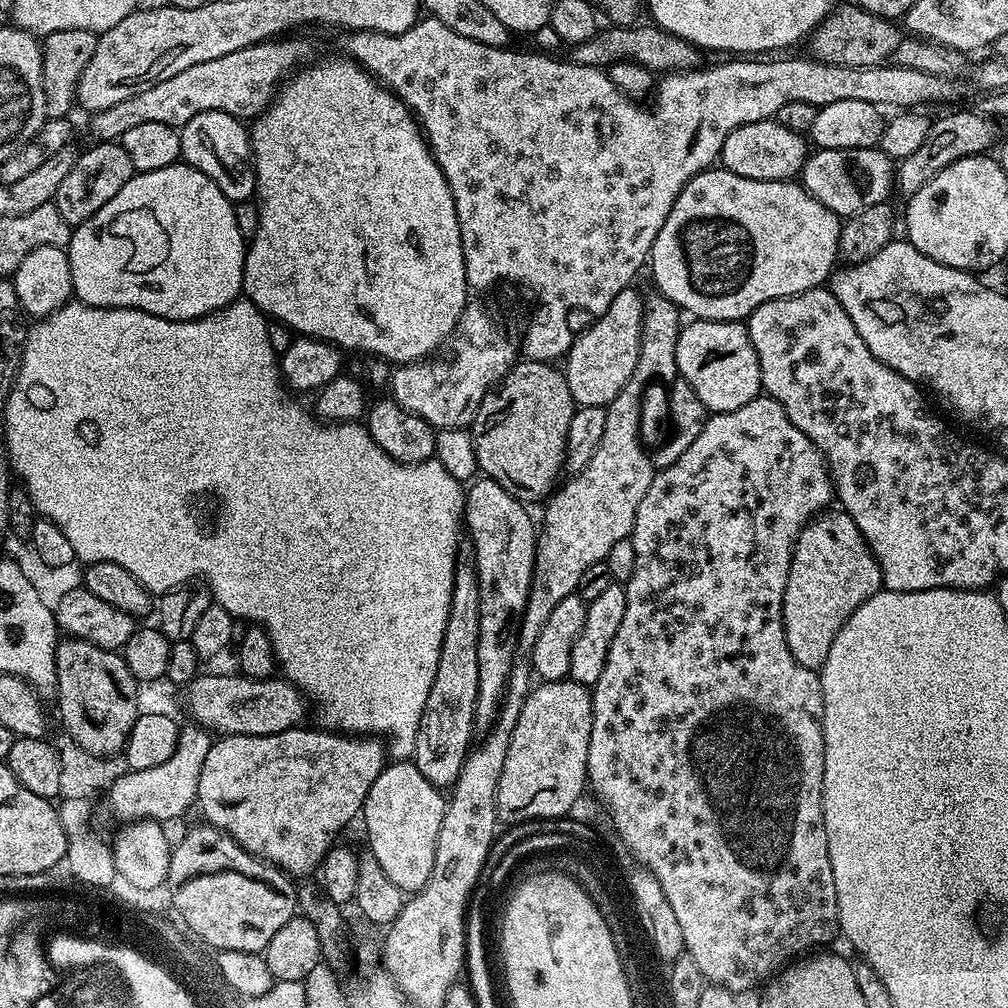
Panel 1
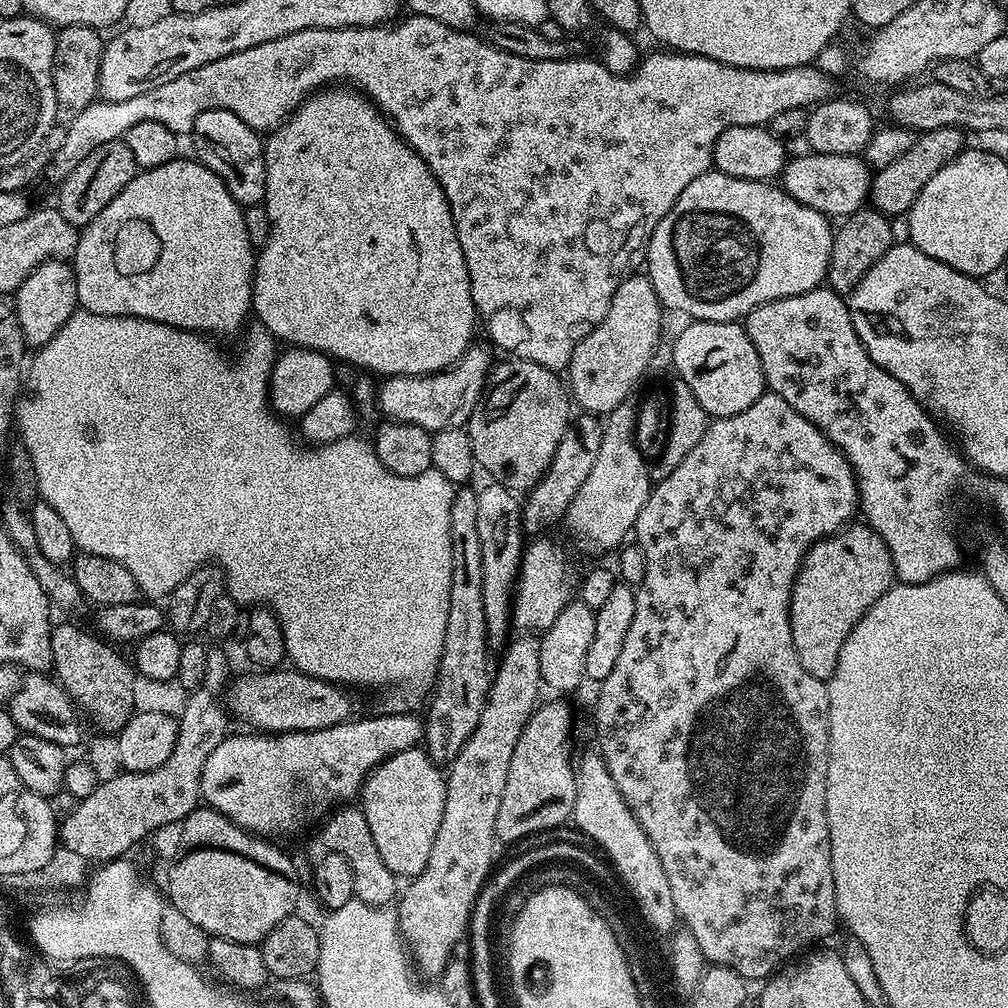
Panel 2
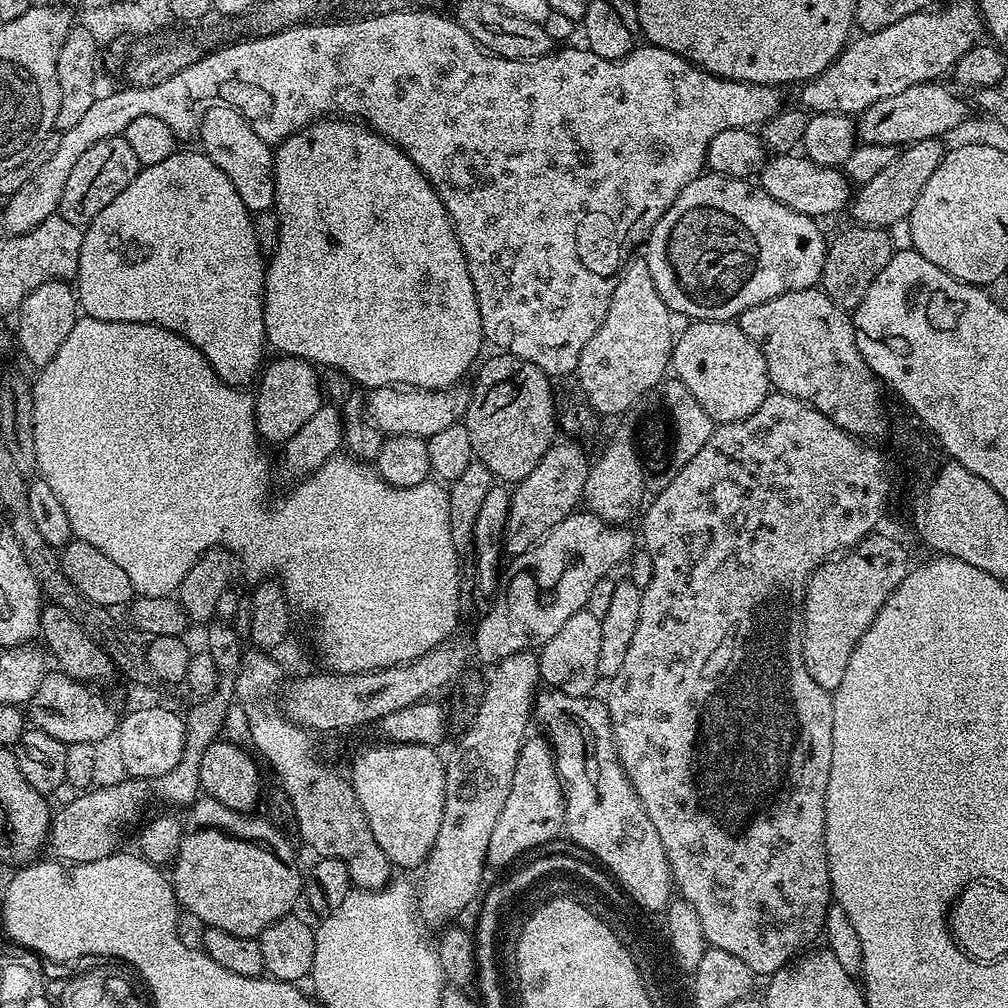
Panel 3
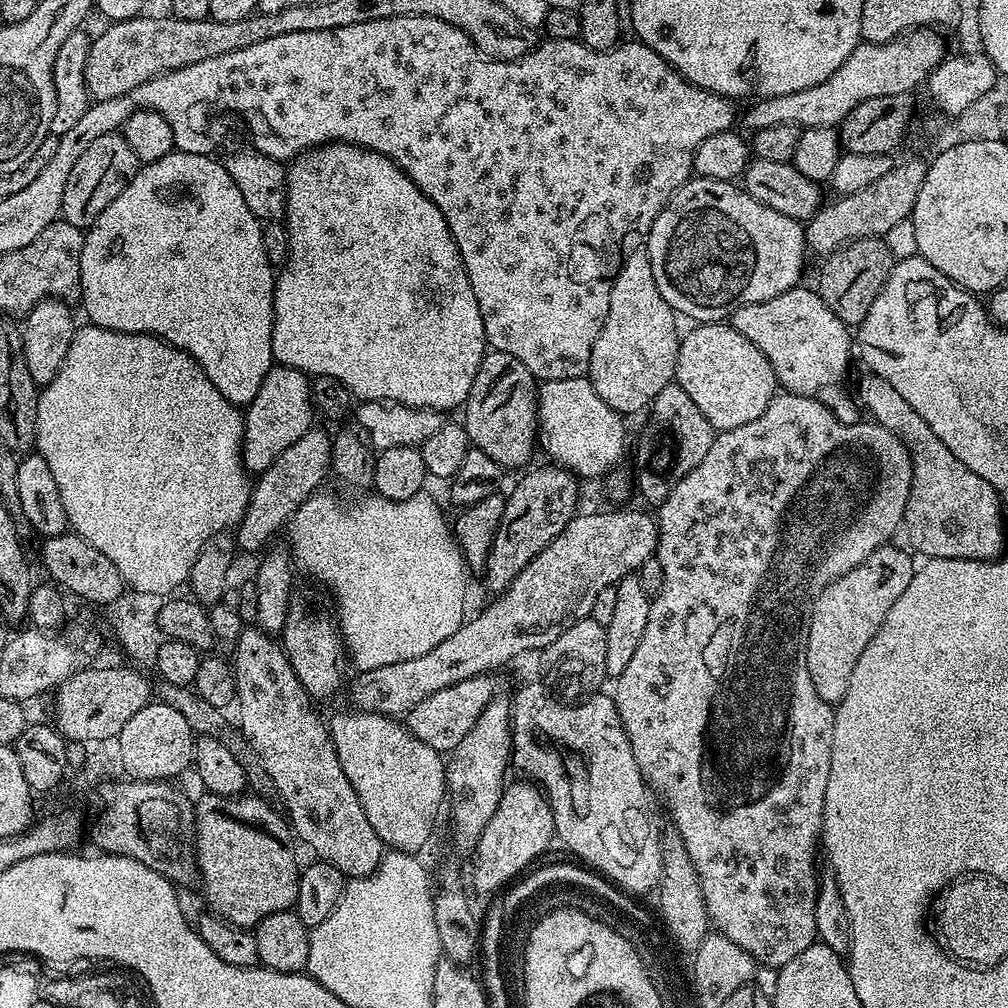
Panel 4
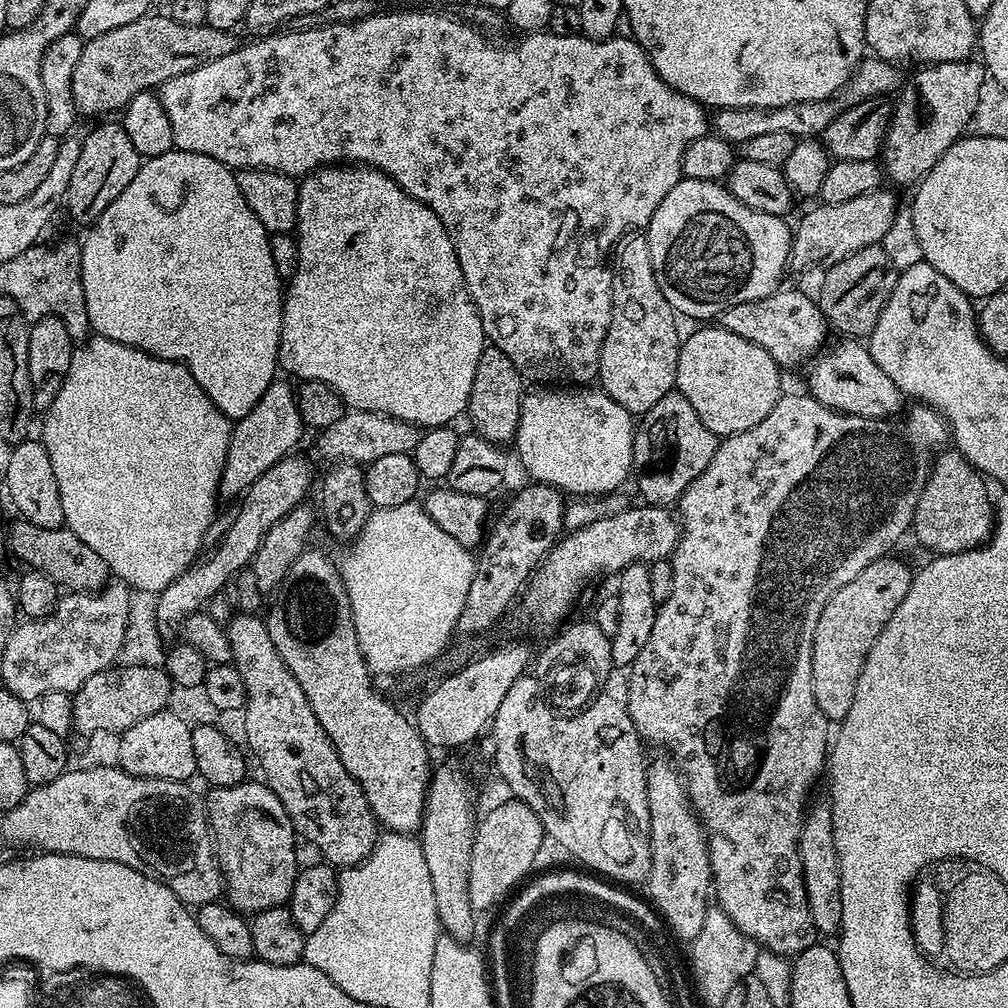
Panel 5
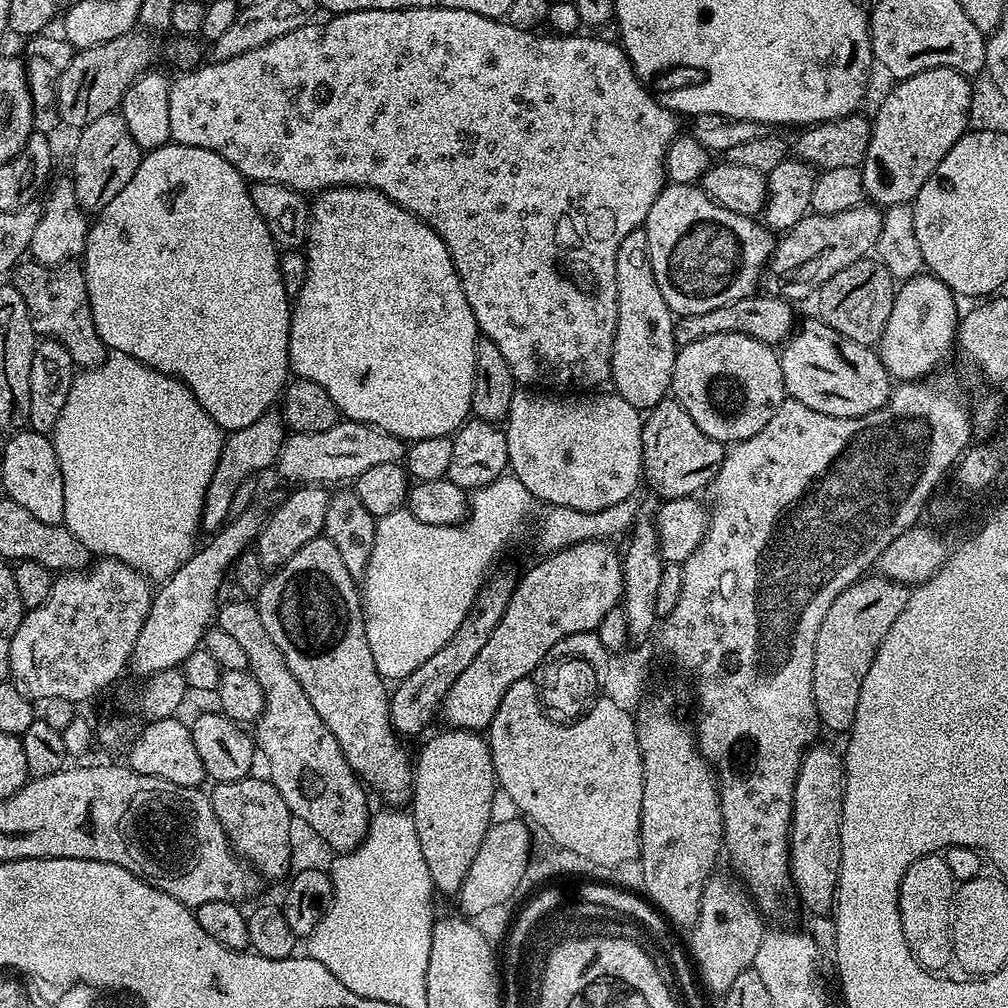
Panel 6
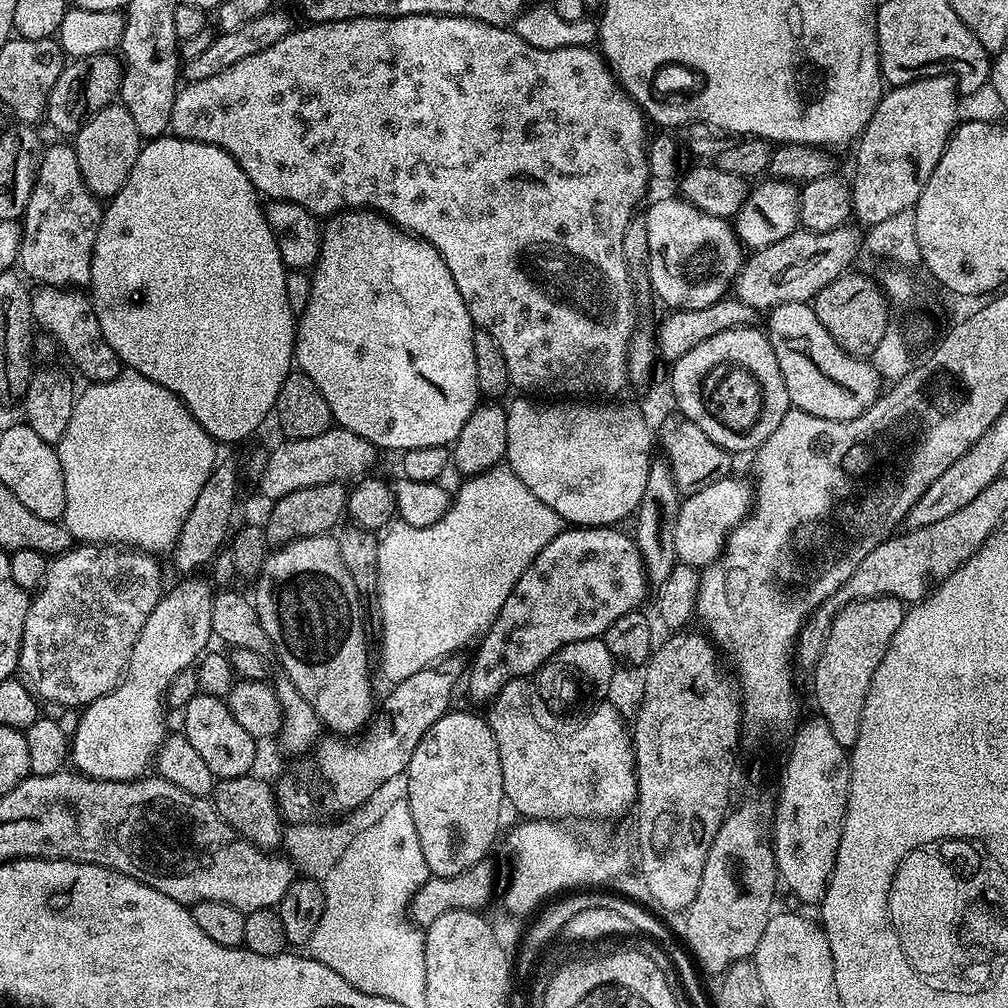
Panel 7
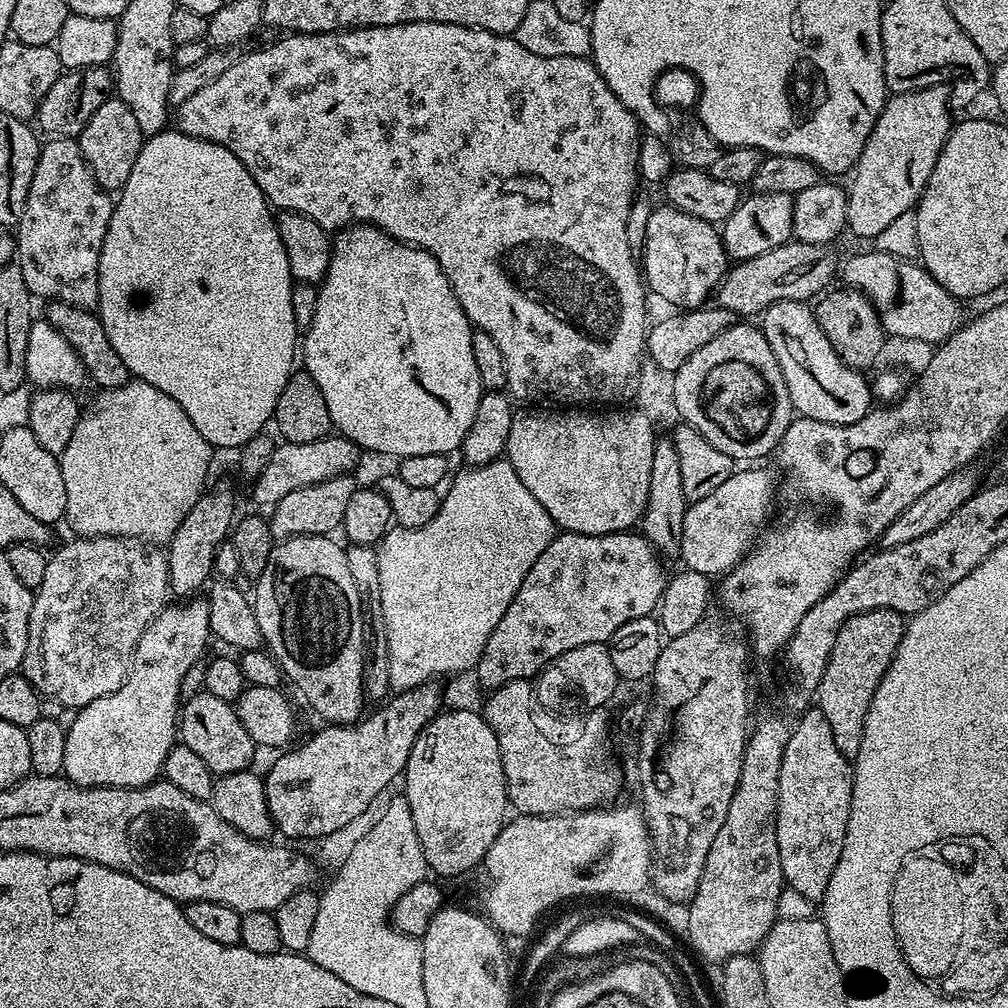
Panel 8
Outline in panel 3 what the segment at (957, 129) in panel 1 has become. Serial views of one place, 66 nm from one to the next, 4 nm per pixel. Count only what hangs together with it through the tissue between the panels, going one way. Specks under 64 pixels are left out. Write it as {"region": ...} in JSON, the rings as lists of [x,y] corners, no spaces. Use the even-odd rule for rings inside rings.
{"region":[[[939,139],[919,140],[917,144],[897,151],[894,162],[890,162],[886,170],[881,170],[876,177],[870,178],[870,182],[859,185],[850,204],[853,221],[887,230],[894,222],[907,220],[914,210],[914,202],[918,202],[918,194],[922,194],[922,186],[926,186],[930,174],[938,170],[945,151],[945,145]]]}

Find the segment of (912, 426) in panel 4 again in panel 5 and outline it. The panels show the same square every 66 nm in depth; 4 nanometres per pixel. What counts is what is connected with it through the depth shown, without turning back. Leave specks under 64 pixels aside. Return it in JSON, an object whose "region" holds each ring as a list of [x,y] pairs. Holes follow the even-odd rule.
{"region":[[[844,338],[836,344],[825,347],[811,361],[812,369],[808,372],[807,391],[818,402],[836,412],[843,412],[845,416],[861,416],[882,420],[892,418],[901,411],[900,403],[906,400],[903,392],[890,382],[890,378],[874,362],[863,343],[852,338]],[[944,450],[932,461],[926,486],[914,510],[911,531],[932,554],[949,556],[987,544],[994,527],[994,500],[988,497],[989,485],[959,452]]]}

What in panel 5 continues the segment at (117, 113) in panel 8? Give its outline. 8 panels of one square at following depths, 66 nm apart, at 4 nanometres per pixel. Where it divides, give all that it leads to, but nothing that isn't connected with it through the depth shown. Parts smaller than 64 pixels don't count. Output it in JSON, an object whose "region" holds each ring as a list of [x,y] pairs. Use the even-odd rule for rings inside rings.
{"region":[[[100,122],[96,129],[87,137],[83,137],[80,145],[80,153],[78,154],[78,162],[74,165],[74,174],[70,174],[70,186],[66,197],[66,212],[73,216],[78,223],[83,226],[91,226],[96,219],[102,214],[102,210],[106,210],[106,206],[110,206],[110,202],[114,202],[114,198],[118,198],[118,194],[122,194],[122,190],[126,190],[126,186],[130,186],[130,182],[134,179],[134,174],[138,174],[142,157],[138,154],[138,150],[134,150],[134,146],[130,143],[130,138],[126,138],[126,130],[119,123],[104,124],[108,122]]]}

